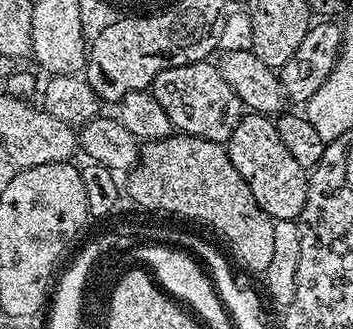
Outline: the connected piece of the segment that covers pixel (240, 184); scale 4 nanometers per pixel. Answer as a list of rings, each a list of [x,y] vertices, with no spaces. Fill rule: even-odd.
[[[173,134],[161,140],[147,141],[139,149],[138,159],[131,172],[126,176],[126,189],[136,206],[152,212],[169,212],[172,216],[185,216],[188,220],[197,220],[208,228],[213,228],[228,243],[231,259],[248,272],[263,274],[266,266],[270,266],[274,251],[274,221],[266,215],[262,206],[250,194],[250,186],[246,186],[246,178],[238,174],[234,162],[230,162],[228,149],[206,138]]]

